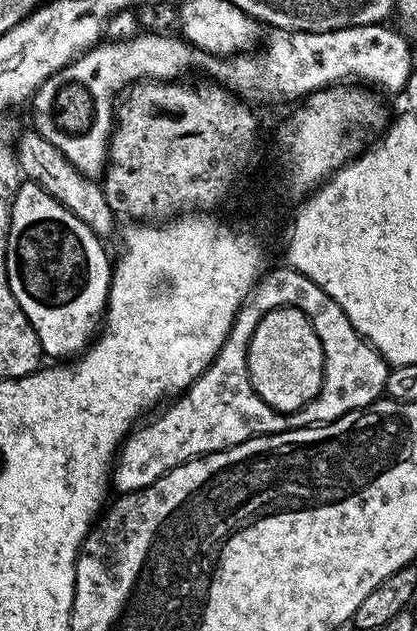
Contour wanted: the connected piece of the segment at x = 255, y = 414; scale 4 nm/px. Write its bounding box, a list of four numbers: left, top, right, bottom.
[113,269,389,494]

